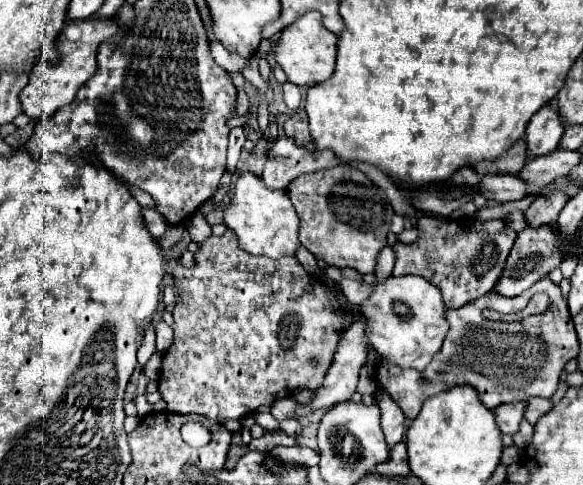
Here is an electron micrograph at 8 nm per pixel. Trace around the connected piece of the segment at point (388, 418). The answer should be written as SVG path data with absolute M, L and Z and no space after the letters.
M378 389L374 393L374 397L376 397L376 405L382 411L382 431L386 435L386 443L390 447L394 447L404 437L404 431L406 431L404 421L406 421L406 417L404 417L402 409L392 401L392 397L388 395L386 389Z

